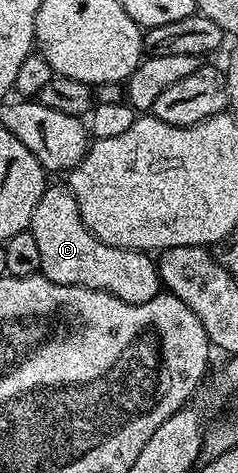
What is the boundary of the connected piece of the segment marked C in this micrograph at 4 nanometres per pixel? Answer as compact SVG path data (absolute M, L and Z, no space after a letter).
M47 186L32 213L28 230L32 237L36 237L36 245L40 249L40 273L48 277L48 281L56 281L56 285L100 289L129 303L152 301L152 297L160 294L157 262L145 251L104 245L104 241L100 241L84 225L76 197L69 186Z

